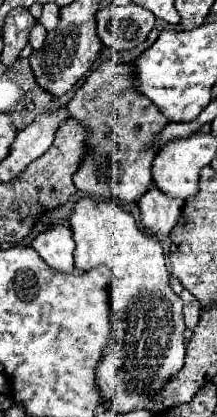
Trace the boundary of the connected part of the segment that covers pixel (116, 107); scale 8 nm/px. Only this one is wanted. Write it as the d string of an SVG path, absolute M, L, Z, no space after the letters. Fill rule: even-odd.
M127 63L99 65L67 105L69 115L91 129L91 137L87 139L91 149L79 173L73 175L75 187L85 195L103 195L123 205L137 203L147 193L151 185L151 163L155 159L151 143L169 123L147 97L139 97L135 81L131 81L131 71Z

